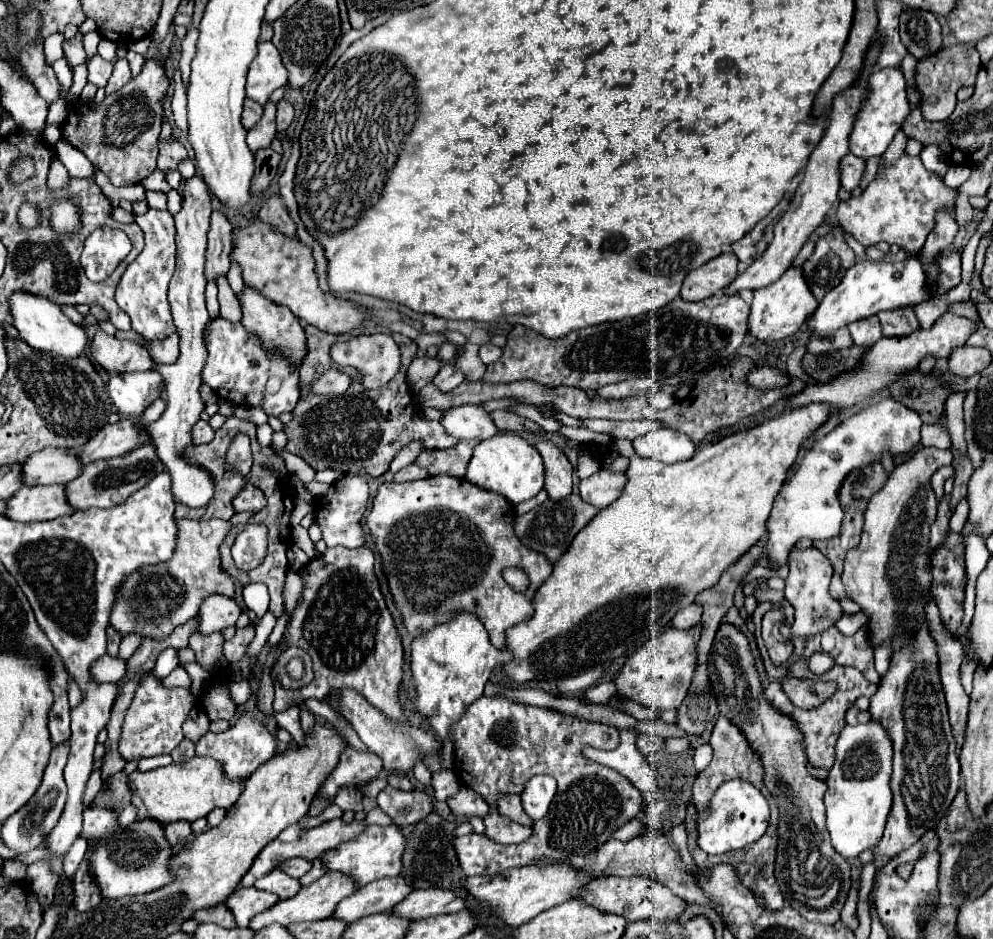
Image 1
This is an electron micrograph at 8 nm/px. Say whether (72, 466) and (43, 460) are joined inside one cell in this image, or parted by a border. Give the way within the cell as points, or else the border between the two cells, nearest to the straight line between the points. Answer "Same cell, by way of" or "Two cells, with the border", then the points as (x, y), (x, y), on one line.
Same cell, by way of (60, 464)

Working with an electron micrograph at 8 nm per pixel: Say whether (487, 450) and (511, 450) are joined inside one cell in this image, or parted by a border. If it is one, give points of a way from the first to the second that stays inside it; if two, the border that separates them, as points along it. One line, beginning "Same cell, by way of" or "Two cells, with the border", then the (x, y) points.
Same cell, by way of (497, 461)

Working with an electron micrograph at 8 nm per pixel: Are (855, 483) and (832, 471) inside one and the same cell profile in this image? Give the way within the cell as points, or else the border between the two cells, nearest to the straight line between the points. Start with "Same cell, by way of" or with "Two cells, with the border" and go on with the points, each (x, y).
Two cells, with the border (813, 540), (830, 540), (840, 534), (845, 513), (839, 500), (839, 492), (846, 477), (855, 470), (863, 469), (875, 462), (881, 463)

